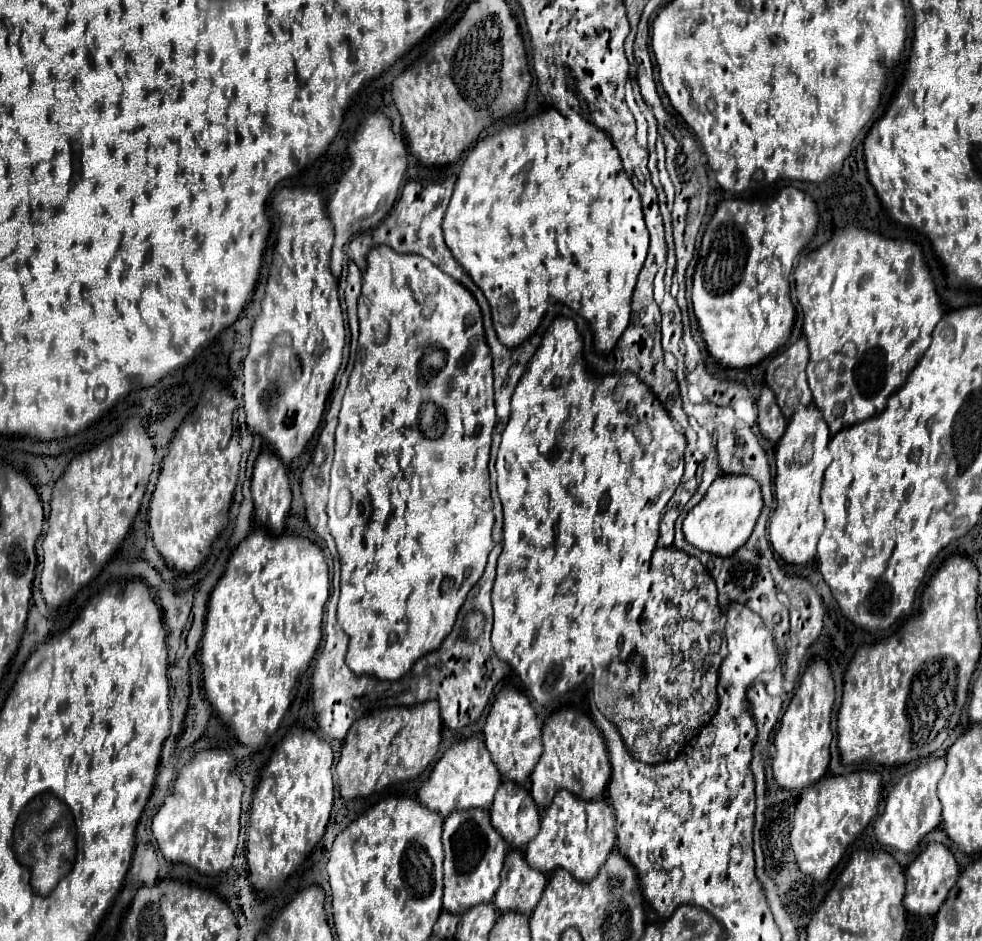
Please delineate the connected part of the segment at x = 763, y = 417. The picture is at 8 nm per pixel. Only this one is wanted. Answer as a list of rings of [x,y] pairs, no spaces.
[[[764,384],[762,390],[760,390],[760,400],[758,400],[758,424],[760,424],[760,430],[762,434],[772,442],[776,444],[778,438],[782,436],[782,430],[786,428],[786,418],[774,398],[774,392]]]

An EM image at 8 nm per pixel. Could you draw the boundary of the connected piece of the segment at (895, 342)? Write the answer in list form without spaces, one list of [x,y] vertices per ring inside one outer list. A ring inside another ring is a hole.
[[[866,228],[836,230],[826,244],[800,258],[794,278],[798,302],[804,312],[804,336],[810,350],[810,390],[814,404],[826,412],[830,434],[836,434],[846,426],[864,422],[886,406],[886,398],[906,382],[918,358],[928,350],[932,330],[942,318],[944,306],[936,294],[936,284],[920,246],[908,240],[888,240]],[[848,342],[856,344],[858,358],[850,358],[842,352]]]

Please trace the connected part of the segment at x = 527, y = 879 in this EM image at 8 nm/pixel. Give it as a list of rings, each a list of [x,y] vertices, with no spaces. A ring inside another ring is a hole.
[[[510,850],[504,858],[504,868],[500,874],[500,888],[494,894],[494,906],[500,912],[516,910],[522,914],[532,914],[536,908],[548,876],[534,870],[520,850]]]

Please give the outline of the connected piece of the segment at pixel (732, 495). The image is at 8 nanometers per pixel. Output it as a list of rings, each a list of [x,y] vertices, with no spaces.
[[[718,476],[708,488],[706,496],[694,506],[684,520],[684,538],[700,552],[716,554],[722,558],[734,556],[750,538],[756,520],[762,512],[760,486],[748,476]]]

